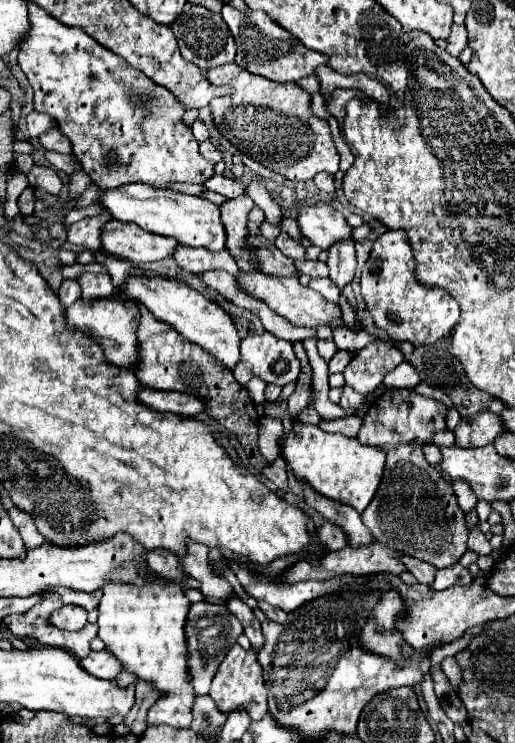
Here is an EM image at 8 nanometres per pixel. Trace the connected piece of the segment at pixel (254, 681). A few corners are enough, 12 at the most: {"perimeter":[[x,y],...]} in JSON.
{"perimeter":[[236,643],[212,679],[222,713],[268,711],[256,653]]}

